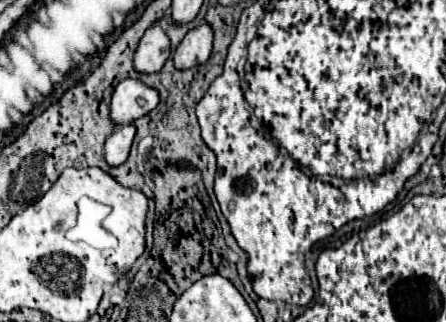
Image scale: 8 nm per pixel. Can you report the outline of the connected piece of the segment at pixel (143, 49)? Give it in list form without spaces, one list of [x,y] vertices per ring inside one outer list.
[[[155,21],[139,41],[135,53],[135,69],[139,73],[159,73],[169,53],[171,53],[171,41],[161,23]]]

